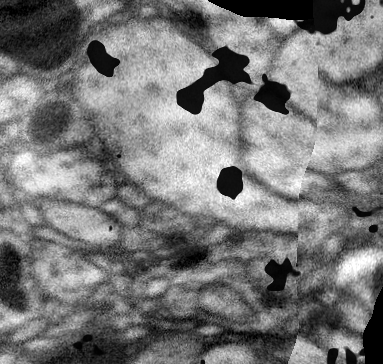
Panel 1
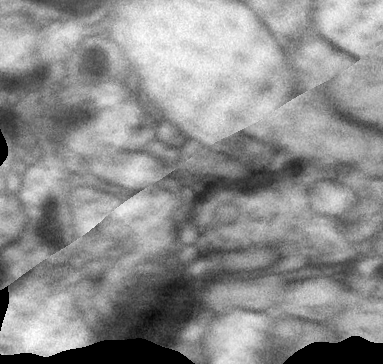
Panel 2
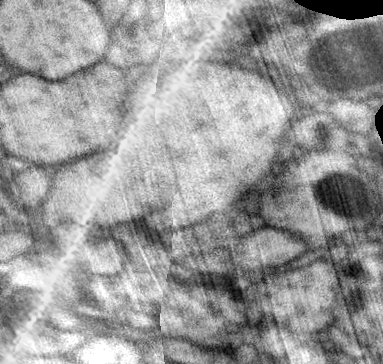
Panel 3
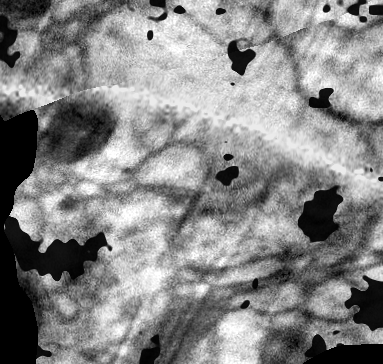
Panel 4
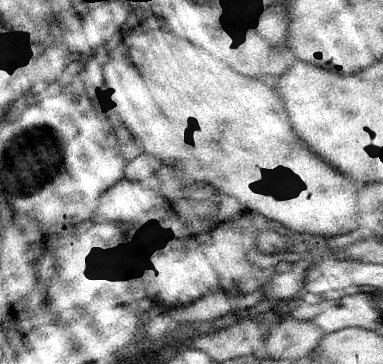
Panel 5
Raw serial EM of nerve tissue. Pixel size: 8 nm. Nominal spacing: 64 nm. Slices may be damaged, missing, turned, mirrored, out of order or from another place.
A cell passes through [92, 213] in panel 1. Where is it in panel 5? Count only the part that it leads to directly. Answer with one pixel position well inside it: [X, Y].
[126, 201]

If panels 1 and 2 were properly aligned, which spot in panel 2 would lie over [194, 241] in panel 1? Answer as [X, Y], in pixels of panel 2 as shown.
[260, 165]

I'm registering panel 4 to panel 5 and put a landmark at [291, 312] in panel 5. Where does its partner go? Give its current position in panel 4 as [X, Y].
[342, 274]

